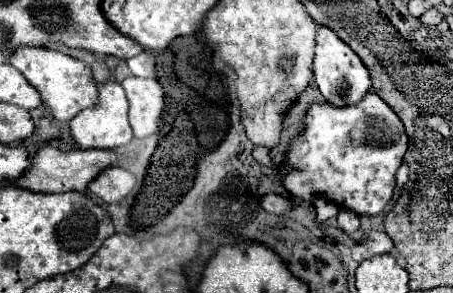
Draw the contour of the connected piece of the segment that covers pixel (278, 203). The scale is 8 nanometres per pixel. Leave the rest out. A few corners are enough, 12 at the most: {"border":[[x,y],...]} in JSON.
{"border":[[271,193],[261,197],[261,207],[283,215],[291,211],[291,201]]}

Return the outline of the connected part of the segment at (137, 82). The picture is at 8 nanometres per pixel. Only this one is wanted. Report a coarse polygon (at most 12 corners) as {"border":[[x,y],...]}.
{"border":[[127,77],[135,137],[159,131],[165,91],[157,79]]}

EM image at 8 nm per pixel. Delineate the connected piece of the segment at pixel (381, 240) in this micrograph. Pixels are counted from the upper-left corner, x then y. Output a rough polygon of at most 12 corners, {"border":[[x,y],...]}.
{"border":[[371,231],[369,239],[355,245],[353,259],[363,261],[389,253],[393,241],[387,233]]}

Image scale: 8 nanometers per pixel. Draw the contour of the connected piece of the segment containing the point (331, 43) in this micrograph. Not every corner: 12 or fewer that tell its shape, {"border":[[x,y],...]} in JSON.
{"border":[[317,29],[315,83],[327,103],[355,105],[371,77],[331,29]]}

